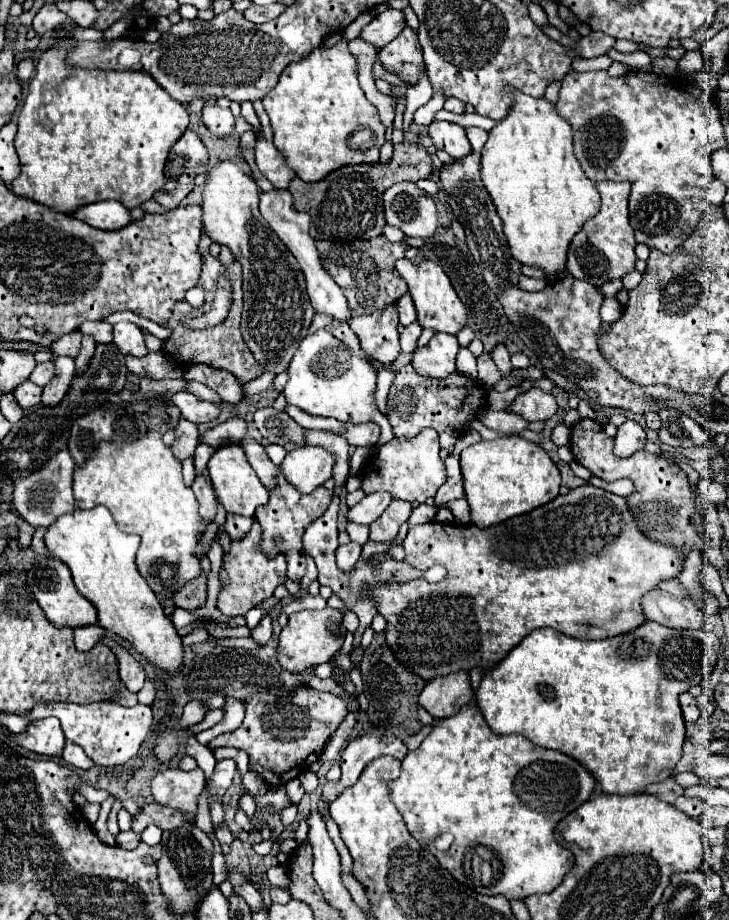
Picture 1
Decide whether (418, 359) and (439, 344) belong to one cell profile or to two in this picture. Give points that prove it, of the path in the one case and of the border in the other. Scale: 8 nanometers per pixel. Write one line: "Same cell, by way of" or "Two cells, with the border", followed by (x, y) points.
Same cell, by way of (431, 356)

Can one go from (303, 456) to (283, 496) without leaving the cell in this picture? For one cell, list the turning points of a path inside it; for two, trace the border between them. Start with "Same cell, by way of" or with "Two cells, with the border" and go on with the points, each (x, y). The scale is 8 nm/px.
Two cells, with the border (279, 467), (284, 479), (292, 487), (300, 491), (301, 494), (309, 495), (318, 487), (323, 486)

